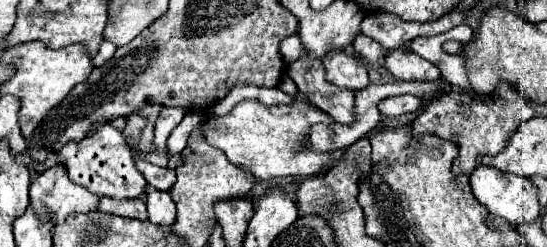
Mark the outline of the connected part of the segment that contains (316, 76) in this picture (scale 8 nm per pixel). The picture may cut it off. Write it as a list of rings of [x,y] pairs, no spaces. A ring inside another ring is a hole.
[[[303,53],[295,63],[289,65],[289,77],[315,107],[331,115],[337,123],[353,125],[357,121],[355,93],[327,83],[325,69],[319,61],[307,59]]]

